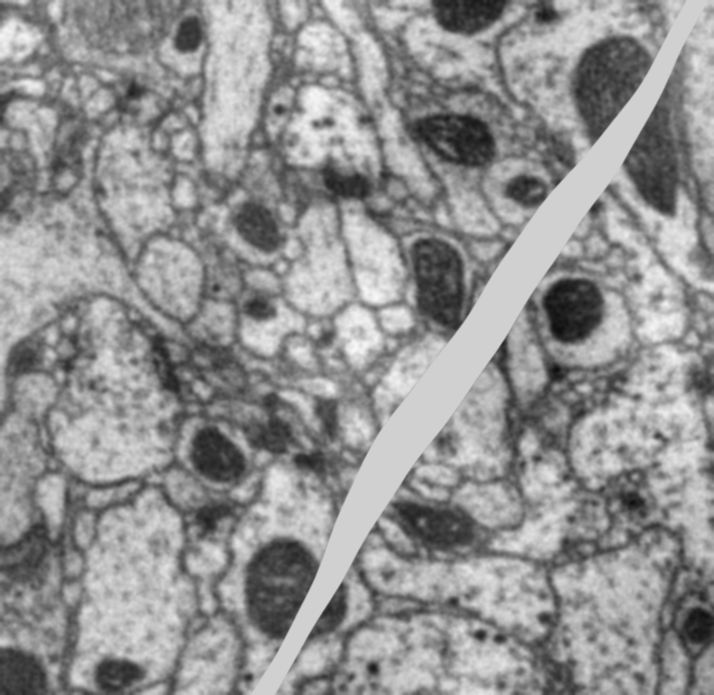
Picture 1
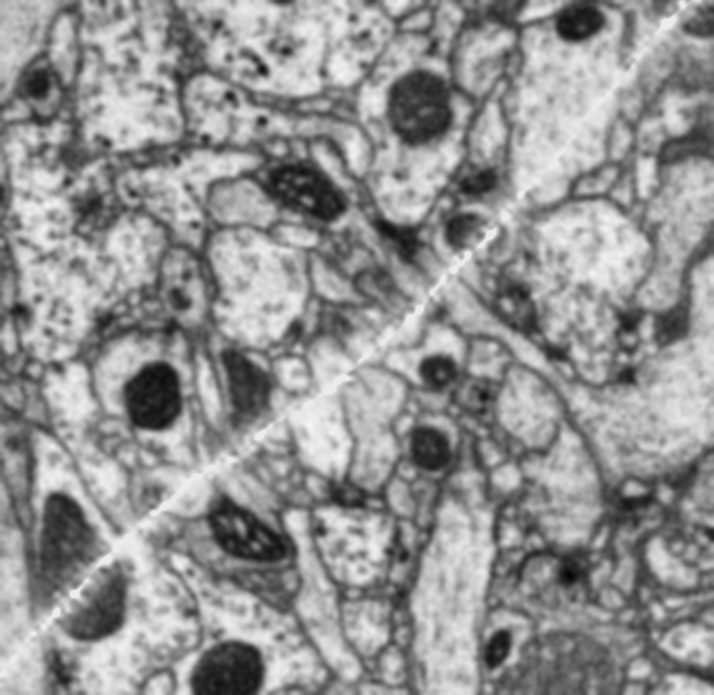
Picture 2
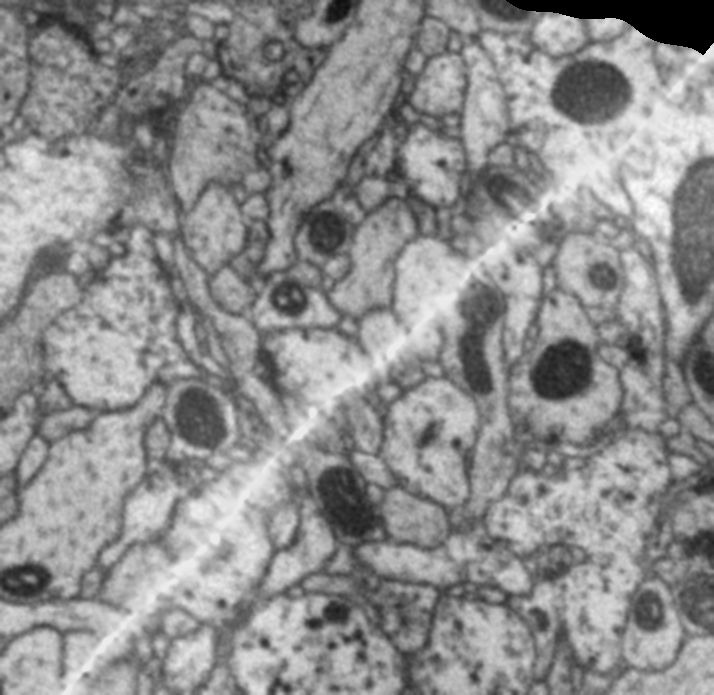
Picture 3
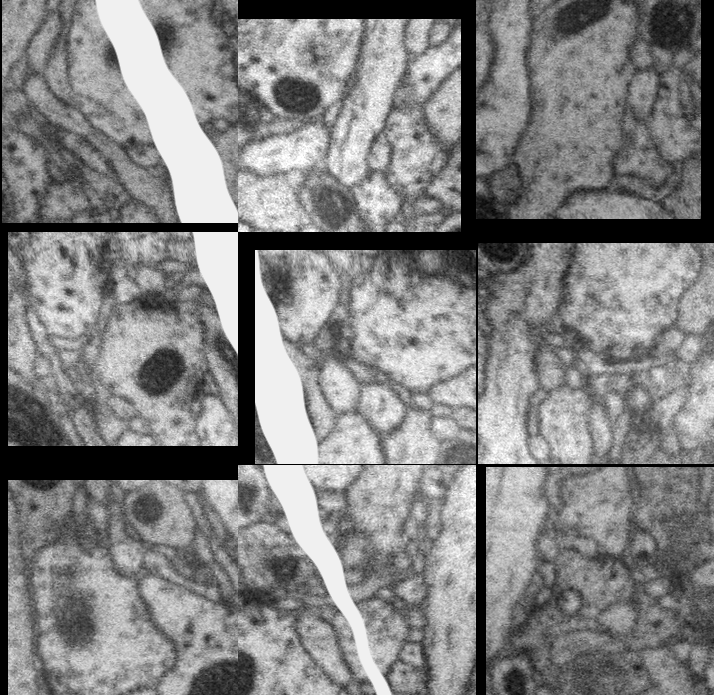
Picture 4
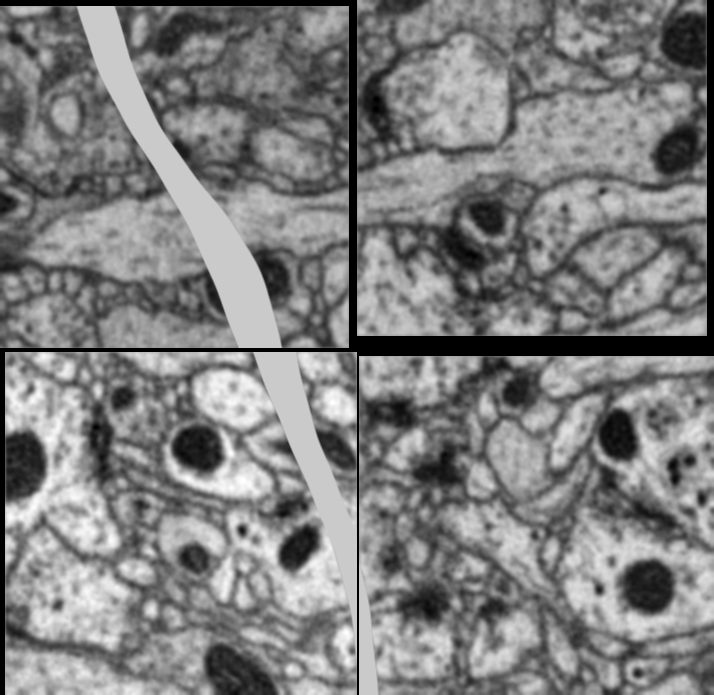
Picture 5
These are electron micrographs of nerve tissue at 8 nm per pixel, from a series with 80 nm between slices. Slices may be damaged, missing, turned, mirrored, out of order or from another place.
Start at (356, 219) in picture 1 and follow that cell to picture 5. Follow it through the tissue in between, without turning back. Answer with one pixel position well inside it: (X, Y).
(238, 398)

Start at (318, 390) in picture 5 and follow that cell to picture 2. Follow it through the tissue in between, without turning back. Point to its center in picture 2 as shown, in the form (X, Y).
(292, 373)

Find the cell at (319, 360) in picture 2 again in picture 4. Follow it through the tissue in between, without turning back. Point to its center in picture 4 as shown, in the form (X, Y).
(382, 406)

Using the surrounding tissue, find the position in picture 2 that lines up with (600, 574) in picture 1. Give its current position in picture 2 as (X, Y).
(132, 132)

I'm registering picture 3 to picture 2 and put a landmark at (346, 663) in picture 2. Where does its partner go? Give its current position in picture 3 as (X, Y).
(478, 59)

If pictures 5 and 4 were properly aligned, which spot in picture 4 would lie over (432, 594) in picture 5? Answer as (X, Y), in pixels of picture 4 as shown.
(114, 258)

